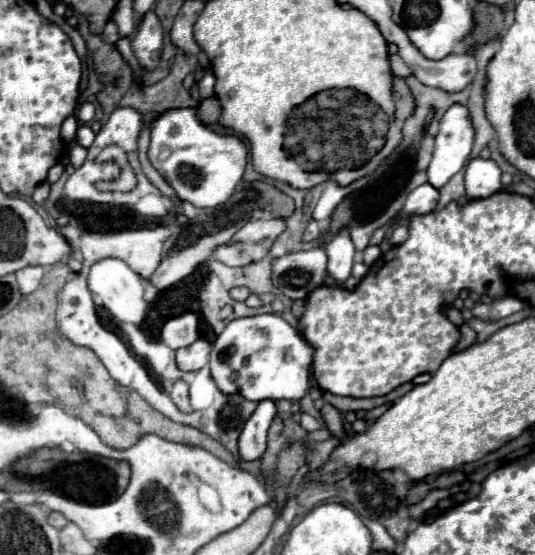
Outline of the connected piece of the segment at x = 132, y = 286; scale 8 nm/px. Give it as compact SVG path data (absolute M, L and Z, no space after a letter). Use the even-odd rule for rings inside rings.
M105 258L91 266L89 272L89 290L93 292L93 298L97 306L103 306L111 316L115 316L123 324L135 324L141 326L149 312L149 302L145 300L145 280L135 274L125 262L117 258Z

